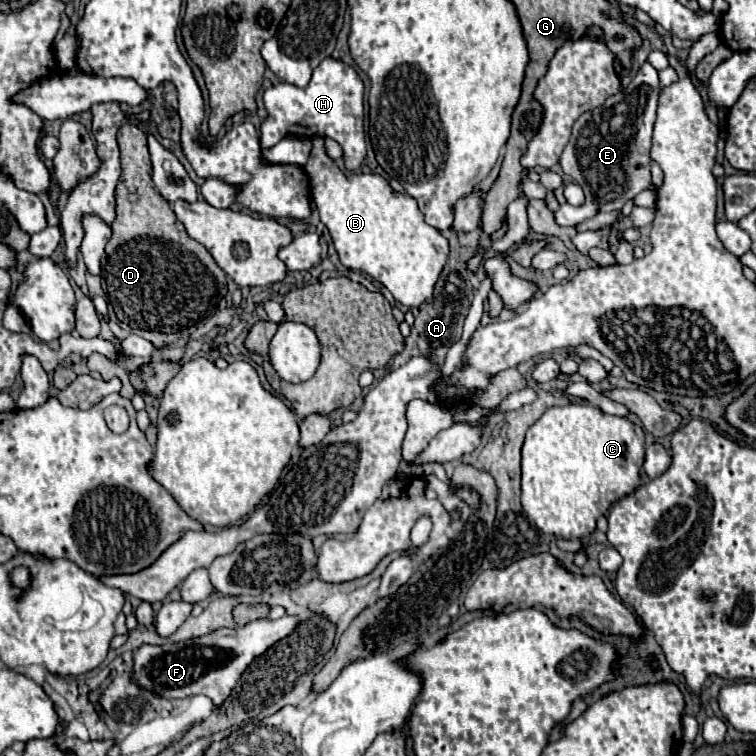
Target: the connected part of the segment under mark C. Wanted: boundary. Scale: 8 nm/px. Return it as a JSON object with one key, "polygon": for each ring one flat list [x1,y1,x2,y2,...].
{"polygon":[[568,404,568,406,548,408,540,416,540,420,534,426,528,428,526,442,524,442,524,448,522,448,522,496,520,496,522,508,524,508,526,516,546,534,554,534,554,536,566,538,566,540,588,536,596,530,598,516,604,516,614,502,618,502,620,498,632,494,640,486,640,468,642,468,642,464,644,464,644,430,640,426,634,426,628,418,602,414,600,408,594,408,594,406,588,406,588,404]]}

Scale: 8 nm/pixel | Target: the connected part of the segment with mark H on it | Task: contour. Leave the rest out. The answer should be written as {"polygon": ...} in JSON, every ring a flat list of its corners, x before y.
{"polygon":[[326,58,314,70,312,80,306,88,298,88,288,82,280,82,276,86,266,88,264,92,264,106,266,106,266,120,260,126,260,144,262,148,272,148,284,136,328,136,334,138,344,150,344,166,346,170,358,170,366,158,366,144,364,144,364,84,358,78,356,70,342,60]]}

